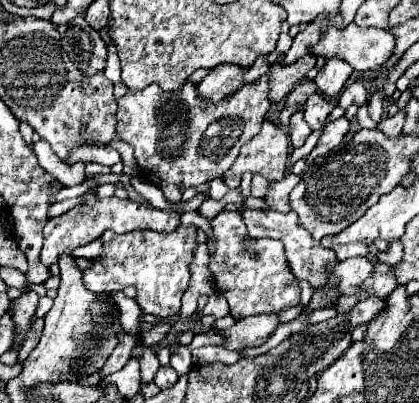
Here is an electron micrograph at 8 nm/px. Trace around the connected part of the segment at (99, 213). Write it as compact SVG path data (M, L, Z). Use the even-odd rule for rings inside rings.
M96 188L88 190L84 194L86 202L68 210L66 214L52 218L46 222L44 226L44 246L40 252L40 260L46 268L50 268L52 264L58 264L58 256L60 252L70 252L78 246L90 244L94 240L98 240L104 230L112 230L116 234L124 234L124 232L132 232L132 230L156 230L156 232L174 232L180 226L180 216L182 212L172 212L172 210L160 210L154 208L152 204L142 204L136 200L120 200L120 198L104 198L104 200L96 200L94 198Z

